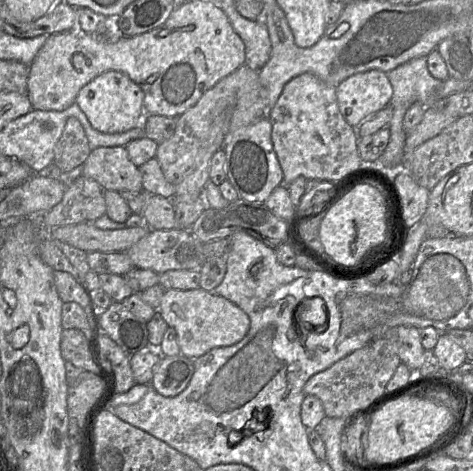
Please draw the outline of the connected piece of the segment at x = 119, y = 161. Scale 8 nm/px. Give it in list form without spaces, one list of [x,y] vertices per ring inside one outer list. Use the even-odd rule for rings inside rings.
[[[125,146],[93,148],[87,160],[82,165],[81,174],[98,182],[104,191],[143,192],[141,172],[139,167],[137,167],[130,159]]]

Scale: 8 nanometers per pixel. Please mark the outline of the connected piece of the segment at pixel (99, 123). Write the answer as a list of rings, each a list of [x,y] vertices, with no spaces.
[[[108,70],[83,86],[75,103],[85,113],[91,125],[103,133],[120,133],[141,124],[144,116],[144,92],[131,78],[118,70]]]

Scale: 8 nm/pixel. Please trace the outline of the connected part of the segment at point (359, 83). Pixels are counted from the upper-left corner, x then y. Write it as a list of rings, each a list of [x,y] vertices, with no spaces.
[[[376,69],[354,74],[336,87],[339,110],[344,119],[354,128],[357,128],[371,114],[387,107],[392,95],[393,88],[386,73]]]

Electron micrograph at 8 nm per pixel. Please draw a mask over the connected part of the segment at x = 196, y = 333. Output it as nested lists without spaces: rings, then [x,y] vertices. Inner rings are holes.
[[[202,288],[166,289],[158,308],[169,327],[175,329],[181,354],[197,358],[209,350],[241,341],[250,327],[249,316],[227,298]]]

